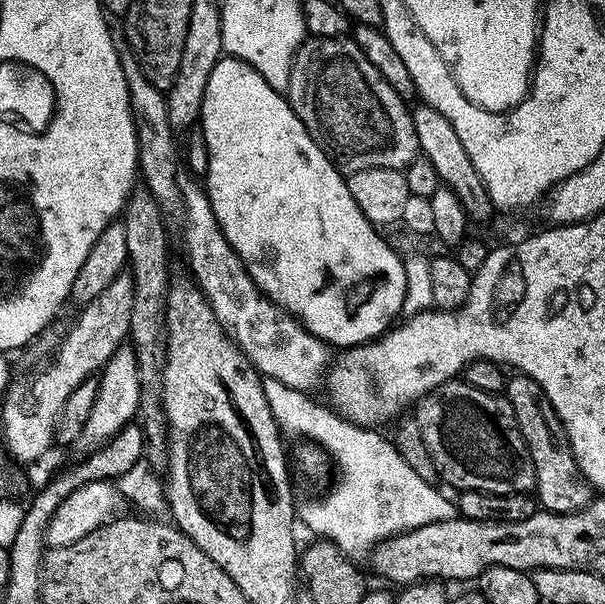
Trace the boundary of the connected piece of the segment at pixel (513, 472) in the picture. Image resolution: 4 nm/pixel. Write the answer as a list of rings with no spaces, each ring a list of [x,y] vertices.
[[[456,379],[439,385],[432,393],[426,393],[413,409],[413,422],[420,428],[421,439],[428,449],[432,463],[438,473],[438,480],[452,485],[455,491],[476,489],[482,493],[509,495],[510,493],[531,493],[535,487],[533,459],[529,447],[517,427],[513,407],[503,393],[477,391],[466,380]]]

